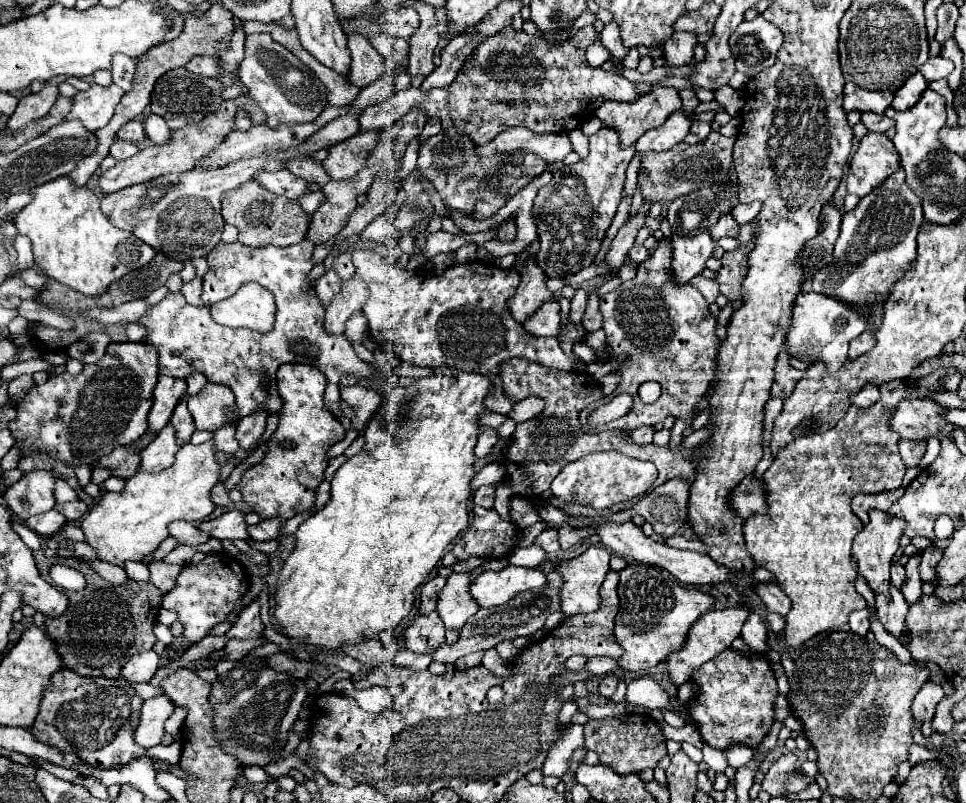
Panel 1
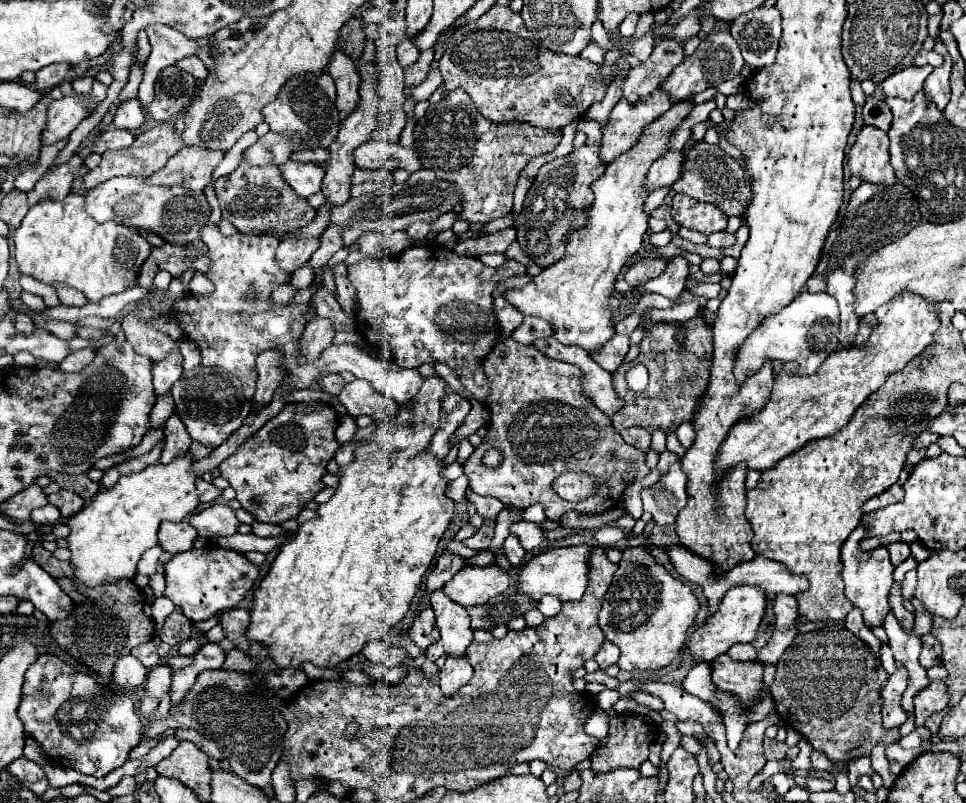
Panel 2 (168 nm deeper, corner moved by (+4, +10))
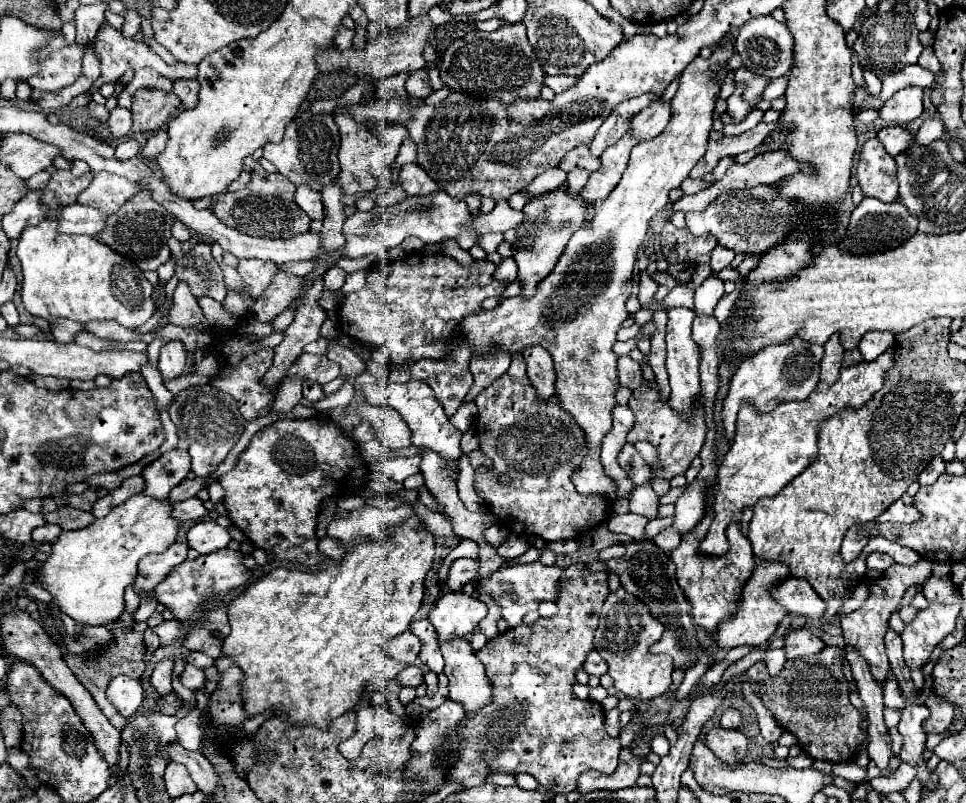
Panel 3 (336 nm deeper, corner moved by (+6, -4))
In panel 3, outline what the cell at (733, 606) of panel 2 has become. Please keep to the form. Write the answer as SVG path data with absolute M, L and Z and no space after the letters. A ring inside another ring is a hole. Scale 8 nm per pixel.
M761 560L761 562L757 564L753 576L749 578L749 582L747 582L745 588L743 588L741 600L737 602L737 614L735 614L731 620L721 622L721 626L717 628L717 644L719 644L721 648L729 650L729 648L735 648L735 646L741 646L741 644L761 646L761 644L765 644L765 642L773 636L777 624L779 624L779 622L783 620L783 616L787 614L787 608L779 606L779 604L771 598L769 590L771 590L773 586L781 584L785 578L789 578L789 572L791 572L789 566L787 566L787 564L781 564L781 562Z

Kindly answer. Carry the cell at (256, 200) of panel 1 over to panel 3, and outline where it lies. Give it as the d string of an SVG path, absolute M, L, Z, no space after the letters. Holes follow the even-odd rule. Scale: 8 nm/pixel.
M255 158L245 160L245 168L251 172L251 182L247 188L239 192L225 192L215 198L213 202L213 214L229 228L237 228L239 232L245 232L249 236L261 236L261 238L293 238L297 234L303 234L309 230L309 216L301 212L301 208L295 204L295 184L281 176L279 172L269 174L261 168L261 164Z

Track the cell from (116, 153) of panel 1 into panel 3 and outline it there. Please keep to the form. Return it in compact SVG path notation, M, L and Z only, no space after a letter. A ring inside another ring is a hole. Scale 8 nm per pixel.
M129 138L129 140L123 140L121 144L117 144L115 148L115 156L121 158L121 160L127 160L127 158L133 158L139 154L139 142Z

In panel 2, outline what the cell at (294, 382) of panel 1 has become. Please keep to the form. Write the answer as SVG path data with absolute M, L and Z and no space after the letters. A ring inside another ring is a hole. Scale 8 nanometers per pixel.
M329 404L285 406L271 422L247 438L235 454L219 464L221 476L227 478L237 492L241 506L259 522L281 524L295 518L305 504L325 488L321 476L327 472L325 466L339 448L335 428L337 414Z

